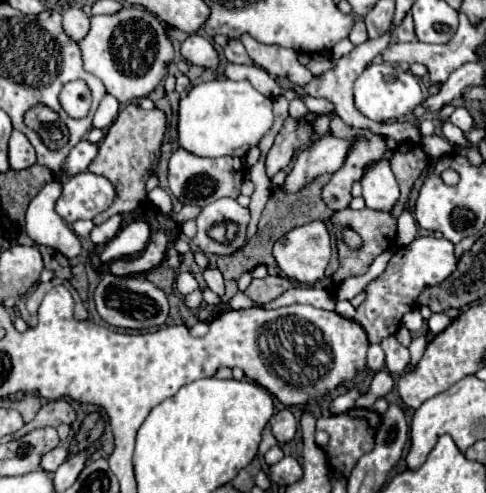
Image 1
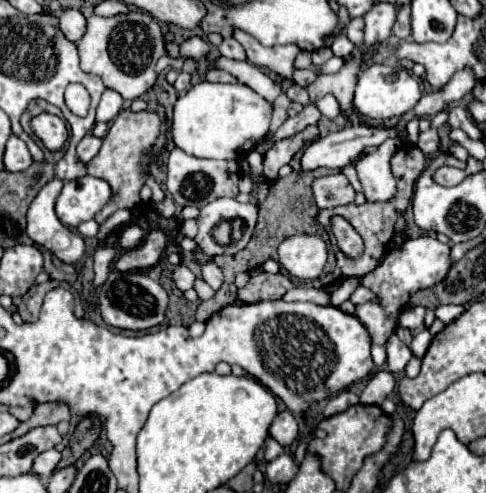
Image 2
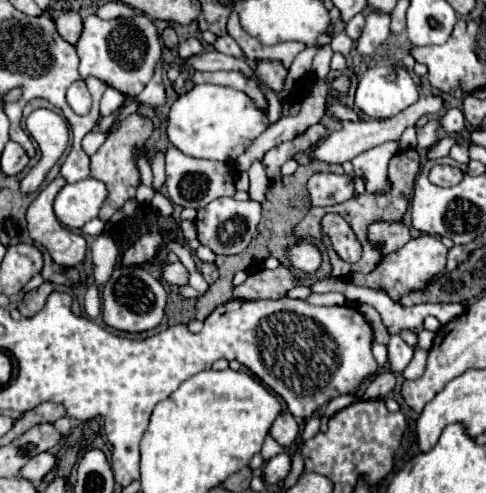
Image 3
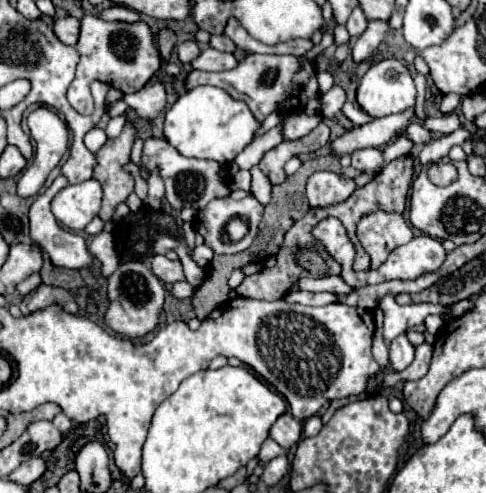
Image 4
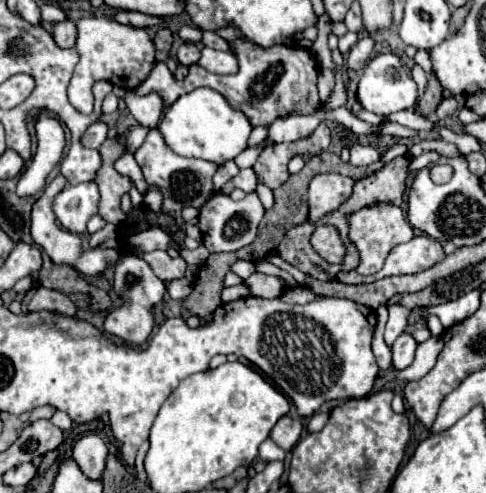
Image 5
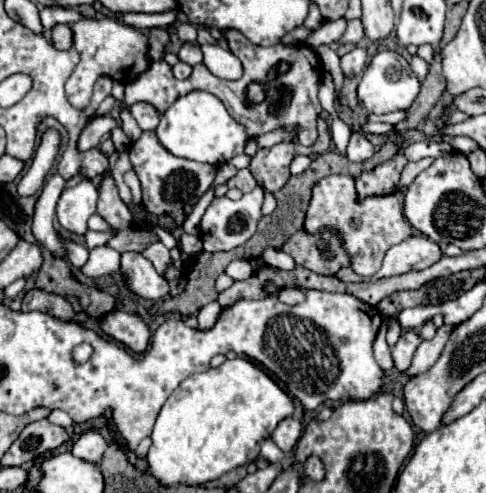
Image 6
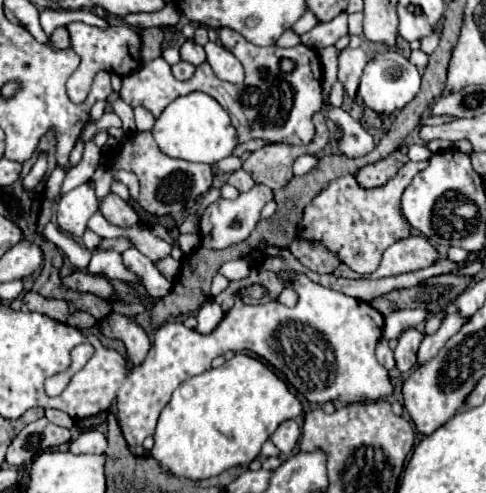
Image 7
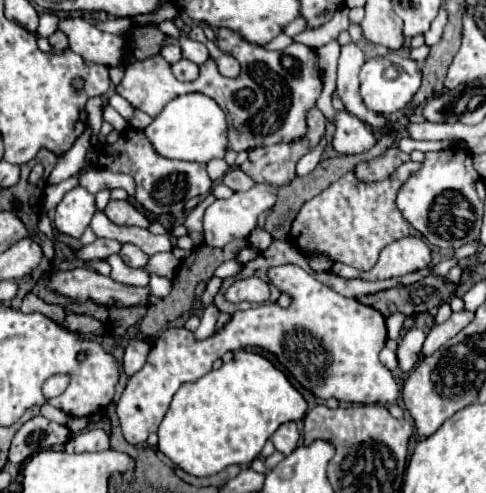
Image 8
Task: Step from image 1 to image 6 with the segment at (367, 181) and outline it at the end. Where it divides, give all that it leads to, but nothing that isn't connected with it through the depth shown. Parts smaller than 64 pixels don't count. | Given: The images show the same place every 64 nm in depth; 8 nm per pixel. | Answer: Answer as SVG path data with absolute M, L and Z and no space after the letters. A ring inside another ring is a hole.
M352 130L352 136L350 136L348 148L346 148L346 156L352 162L360 162L360 160L370 158L374 152L376 152L376 148L370 144L370 140L366 138L364 132L362 130Z

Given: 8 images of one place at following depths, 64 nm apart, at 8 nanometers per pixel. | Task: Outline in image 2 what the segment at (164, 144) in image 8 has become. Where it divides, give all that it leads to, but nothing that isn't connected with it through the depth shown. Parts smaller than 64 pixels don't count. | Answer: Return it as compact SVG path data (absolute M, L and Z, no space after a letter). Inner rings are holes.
M200 82L174 104L172 140L190 156L214 160L240 160L256 148L270 128L272 106L246 84Z

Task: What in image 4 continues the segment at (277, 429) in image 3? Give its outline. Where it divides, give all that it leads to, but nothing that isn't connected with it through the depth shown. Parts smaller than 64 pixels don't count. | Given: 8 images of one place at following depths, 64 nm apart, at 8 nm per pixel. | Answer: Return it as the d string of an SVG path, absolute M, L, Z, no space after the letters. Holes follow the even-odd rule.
M290 412L282 414L270 428L270 438L274 438L286 450L290 450L294 444L298 444L300 436L302 436L302 422L296 420Z

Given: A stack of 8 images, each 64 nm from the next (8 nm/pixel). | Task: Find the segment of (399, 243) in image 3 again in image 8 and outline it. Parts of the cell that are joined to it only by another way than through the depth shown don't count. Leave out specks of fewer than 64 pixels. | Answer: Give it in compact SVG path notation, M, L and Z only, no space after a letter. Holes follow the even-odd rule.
M404 162L396 172L382 182L362 182L354 172L346 172L312 200L304 202L290 228L290 242L304 256L326 256L332 262L368 270L376 264L378 254L392 240L410 236L410 224L396 208L396 192L416 172L420 164Z

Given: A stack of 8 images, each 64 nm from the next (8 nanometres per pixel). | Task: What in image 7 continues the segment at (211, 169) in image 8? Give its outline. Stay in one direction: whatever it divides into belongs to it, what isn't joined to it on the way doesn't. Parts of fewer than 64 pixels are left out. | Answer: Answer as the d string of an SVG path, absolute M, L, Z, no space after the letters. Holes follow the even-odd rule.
M230 156L230 158L224 158L224 160L216 162L216 164L212 164L212 172L214 172L214 176L220 176L220 174L228 174L228 172L238 170L240 166L242 166L242 160Z

